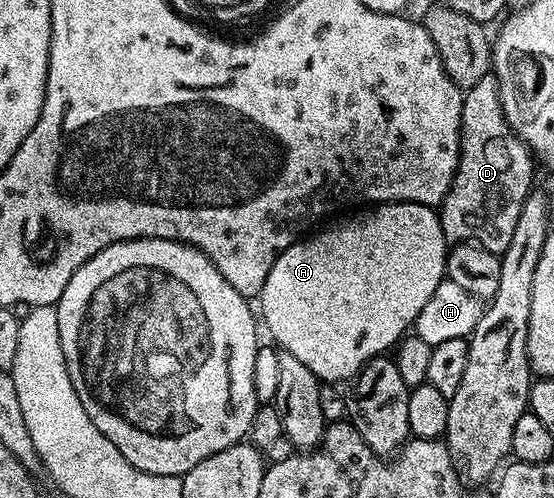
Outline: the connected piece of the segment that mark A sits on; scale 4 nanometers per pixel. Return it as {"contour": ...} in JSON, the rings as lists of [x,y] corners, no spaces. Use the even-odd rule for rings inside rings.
{"contour":[[[380,203],[358,214],[362,213],[363,215],[358,215],[355,219],[346,219],[343,223],[328,228],[327,231],[319,230],[317,233],[293,243],[274,262],[274,267],[268,273],[268,281],[260,296],[260,302],[262,302],[260,315],[264,320],[265,330],[267,327],[271,337],[275,339],[273,342],[285,354],[296,357],[296,361],[301,361],[303,365],[308,365],[308,369],[312,369],[315,377],[326,385],[342,385],[345,379],[353,380],[371,360],[377,359],[378,356],[385,356],[390,351],[389,347],[392,345],[394,347],[411,330],[420,309],[424,309],[424,305],[428,305],[428,297],[432,297],[432,293],[436,293],[436,285],[440,285],[446,278],[448,240],[442,228],[439,212],[435,208],[426,207],[423,203]]]}

